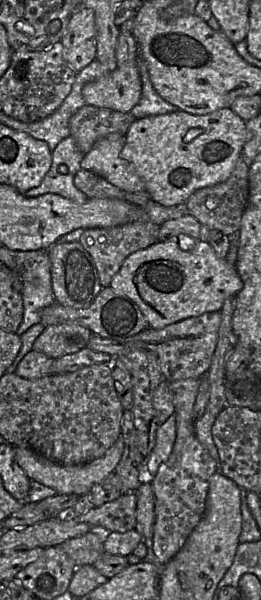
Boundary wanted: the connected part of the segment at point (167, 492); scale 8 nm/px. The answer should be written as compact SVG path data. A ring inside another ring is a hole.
M185 379L169 383L173 394L176 417L176 440L168 459L150 479L154 493L155 522L153 526L153 553L164 566L183 547L198 525L206 510L210 478L219 470L219 463L212 458L195 434L194 403L200 379Z

